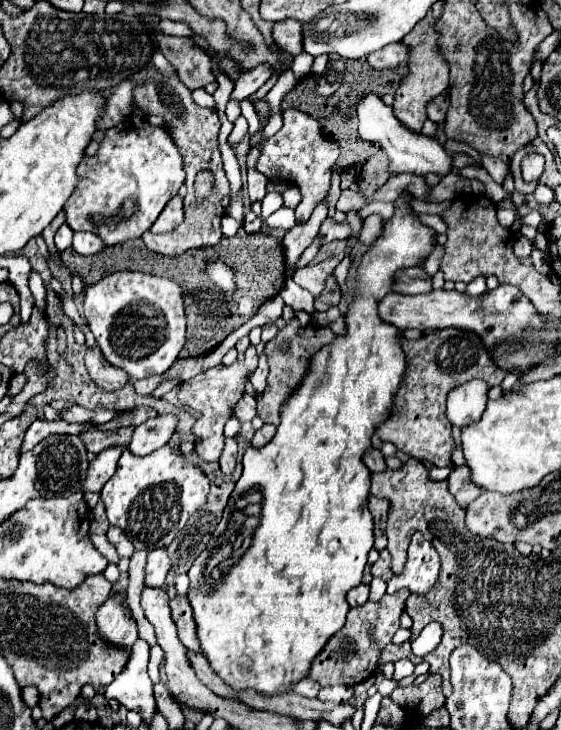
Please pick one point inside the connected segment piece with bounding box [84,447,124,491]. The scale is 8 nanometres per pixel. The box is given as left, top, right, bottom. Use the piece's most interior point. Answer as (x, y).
(102, 468)

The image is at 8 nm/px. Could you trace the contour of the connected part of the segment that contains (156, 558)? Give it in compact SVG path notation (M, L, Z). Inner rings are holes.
M156 549L156 551L152 551L152 553L148 555L144 585L146 585L146 587L154 587L154 589L162 587L168 571L170 571L170 559L168 559L166 549Z

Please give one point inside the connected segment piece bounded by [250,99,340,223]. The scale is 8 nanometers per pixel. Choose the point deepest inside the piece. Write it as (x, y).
(299, 153)

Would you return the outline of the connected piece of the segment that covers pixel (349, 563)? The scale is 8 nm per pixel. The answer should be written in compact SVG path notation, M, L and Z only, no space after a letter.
M402 193L398 197L398 209L394 213L394 217L390 221L386 221L384 225L384 233L376 239L376 243L368 249L368 253L364 255L360 267L358 267L358 289L354 293L354 303L348 307L348 313L346 313L346 335L344 337L336 337L330 345L326 345L324 349L320 349L312 359L310 359L310 371L308 375L302 379L302 385L294 391L294 395L286 401L286 405L282 407L282 415L280 415L280 425L278 425L278 431L274 435L274 439L262 447L262 449L256 449L256 447L250 447L246 449L244 453L244 471L242 471L242 477L238 479L236 483L236 489L232 493L232 499L230 501L236 501L240 497L240 493L256 487L260 493L262 493L262 511L260 511L260 525L256 527L254 531L254 537L252 537L252 545L250 549L242 555L240 563L234 565L228 575L220 581L218 589L210 589L205 583L205 576L203 571L206 567L206 561L211 554L212 545L215 544L217 539L222 533L226 531L227 524L231 520L233 508L231 504L227 505L224 509L222 519L218 524L217 528L212 534L210 540L210 546L199 555L194 561L192 567L188 571L188 577L190 580L190 589L188 589L188 601L192 605L192 611L194 611L194 621L196 621L196 635L198 635L198 641L200 641L200 651L202 655L208 659L210 667L214 673L220 675L220 679L234 689L234 693L238 691L244 691L244 689L254 689L256 693L262 693L266 697L274 697L274 695L280 695L284 691L290 691L298 681L302 681L304 677L308 677L310 673L310 667L312 667L312 661L316 659L316 655L320 655L320 651L324 649L324 645L328 643L328 639L338 633L344 623L346 623L346 613L350 609L350 605L346 603L346 593L360 585L362 581L362 571L366 567L366 561L368 561L368 551L372 549L374 545L374 533L372 533L372 527L374 527L374 521L372 521L372 515L370 511L366 509L366 499L368 499L368 489L370 489L370 471L368 467L362 463L362 455L364 455L364 449L368 449L370 445L370 437L376 429L376 425L380 421L384 421L384 417L388 417L388 409L392 407L392 397L396 395L396 389L402 381L402 375L404 375L404 351L400 349L400 333L396 327L388 325L388 323L382 323L380 317L378 317L378 299L384 297L384 293L390 293L392 289L392 277L398 269L406 269L406 267L416 267L420 265L434 249L436 245L436 239L434 239L434 229L430 227L424 227L418 217L412 215L412 207L410 207L410 199L408 193Z

